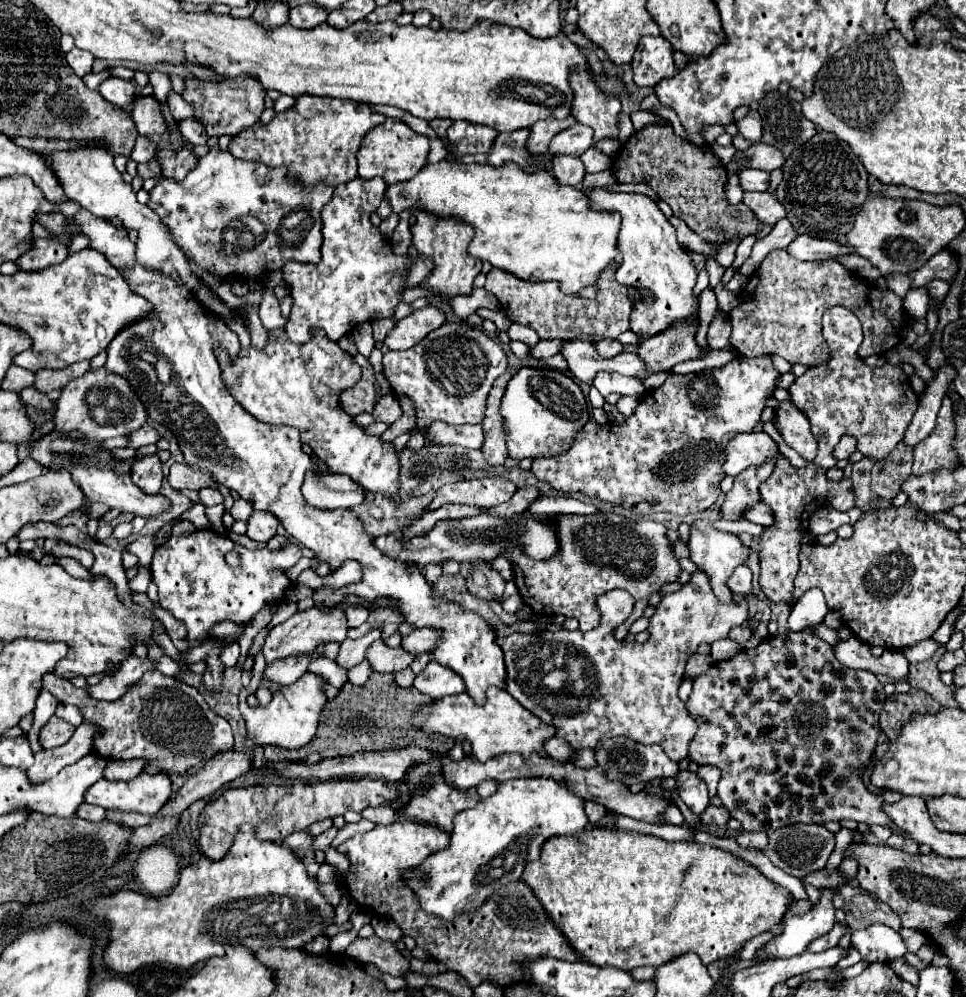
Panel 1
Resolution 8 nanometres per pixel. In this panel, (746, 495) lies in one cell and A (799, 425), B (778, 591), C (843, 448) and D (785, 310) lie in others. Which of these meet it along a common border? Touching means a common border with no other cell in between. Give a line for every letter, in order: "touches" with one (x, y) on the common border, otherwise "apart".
A: apart
B: touches (764, 480)
C: apart
D: apart

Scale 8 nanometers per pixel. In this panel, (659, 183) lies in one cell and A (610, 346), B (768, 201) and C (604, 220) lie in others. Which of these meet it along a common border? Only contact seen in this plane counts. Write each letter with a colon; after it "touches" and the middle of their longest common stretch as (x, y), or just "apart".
A: apart
B: touches (756, 215)
C: apart

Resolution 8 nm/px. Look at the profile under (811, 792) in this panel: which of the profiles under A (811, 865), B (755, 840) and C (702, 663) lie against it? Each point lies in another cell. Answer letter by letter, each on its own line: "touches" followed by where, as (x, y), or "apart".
A: touches (795, 823)
B: touches (755, 831)
C: touches (704, 672)

